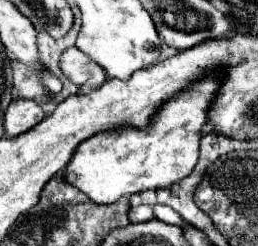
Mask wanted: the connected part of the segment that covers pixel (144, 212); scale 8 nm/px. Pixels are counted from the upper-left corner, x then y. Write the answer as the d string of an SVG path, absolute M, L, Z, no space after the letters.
M141 204L137 208L131 208L131 212L129 212L131 222L147 222L151 218L153 218L153 208L145 206L145 204Z

